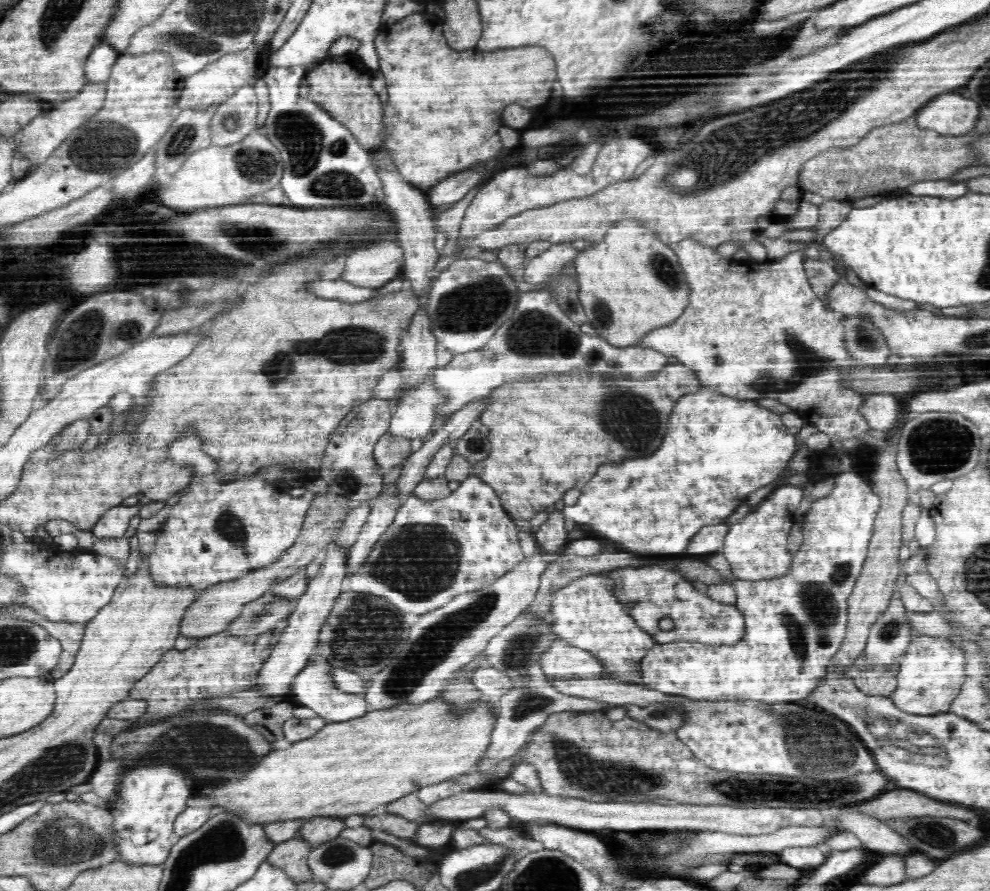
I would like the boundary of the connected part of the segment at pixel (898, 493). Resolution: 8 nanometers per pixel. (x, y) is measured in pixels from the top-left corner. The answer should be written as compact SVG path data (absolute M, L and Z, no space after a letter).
M888 446L878 456L878 468L872 474L871 487L880 497L881 504L878 515L875 519L873 535L869 542L866 560L862 572L856 581L854 590L848 600L847 626L845 638L842 641L838 652L832 659L834 674L846 674L850 672L854 661L863 656L866 648L869 630L872 628L880 613L884 612L890 604L890 599L896 592L896 580L900 574L899 549L903 544L902 540L902 512L910 501L912 495L907 487L905 478L896 466L896 446Z

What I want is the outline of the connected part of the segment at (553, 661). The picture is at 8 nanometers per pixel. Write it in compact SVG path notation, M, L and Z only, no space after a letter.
M558 638L547 646L546 652L538 657L538 664L543 674L549 678L601 678L606 679L599 662L578 647Z

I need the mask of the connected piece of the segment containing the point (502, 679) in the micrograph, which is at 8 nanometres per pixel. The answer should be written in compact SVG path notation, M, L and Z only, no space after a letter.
M480 666L472 672L472 681L481 691L482 702L493 702L498 706L504 693L513 685L513 679L492 666Z

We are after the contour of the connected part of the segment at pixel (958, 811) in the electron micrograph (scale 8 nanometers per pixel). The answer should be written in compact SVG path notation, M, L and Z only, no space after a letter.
M906 790L887 792L886 796L880 796L878 800L870 800L870 804L858 806L858 810L868 816L874 816L878 820L914 818L914 816L962 820L962 812L966 812L966 820L968 820L968 808L958 808L952 804L938 804L936 800L930 800L918 792L906 792Z

